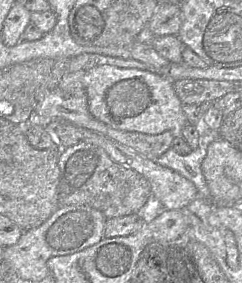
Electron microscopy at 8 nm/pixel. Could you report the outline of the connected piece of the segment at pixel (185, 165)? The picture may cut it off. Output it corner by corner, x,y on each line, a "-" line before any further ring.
205,129
202,135
199,136
198,147
189,154
180,155
170,147
155,162
176,171
191,181
198,190
197,197
211,198
201,164
207,153
208,145
218,138
221,138
218,130

